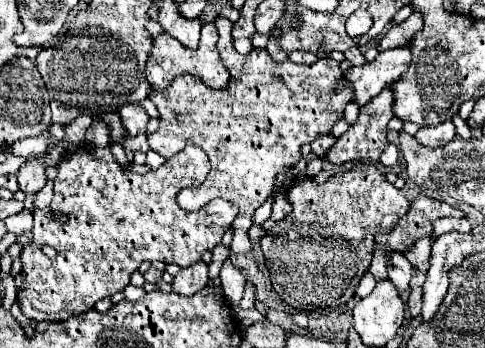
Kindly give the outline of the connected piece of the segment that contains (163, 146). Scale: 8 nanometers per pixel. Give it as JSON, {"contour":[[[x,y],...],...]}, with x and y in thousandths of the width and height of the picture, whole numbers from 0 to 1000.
{"contour":[[[452,49],[447,89],[452,89],[456,170],[472,193],[472,210],[476,210],[468,250],[464,256],[423,250],[423,239],[414,239],[410,221],[381,210],[381,216],[361,221],[340,256],[311,256],[307,284],[320,296],[328,319],[332,365],[320,382],[307,382],[303,399],[307,399],[307,422],[340,457],[357,451],[365,440],[365,422],[381,422],[381,417],[406,417],[427,434],[431,463],[435,463],[435,491],[423,514],[423,532],[406,543],[375,543],[369,555],[369,589],[381,606],[408,606],[427,578],[441,569],[489,583],[493,612],[485,624],[485,641],[476,647],[480,693],[472,716],[509,727],[518,721],[509,658],[522,641],[522,612],[559,560],[571,491],[592,474],[608,474],[616,463],[625,411],[641,411],[654,388],[682,376],[687,353],[707,336],[711,302],[728,284],[728,250],[720,244],[695,250],[707,233],[707,210],[699,198],[699,181],[687,170],[670,164],[641,187],[608,187],[600,175],[567,181],[546,141],[522,141],[513,158],[493,158],[480,135],[480,101],[476,101],[480,66],[464,49]]]}

